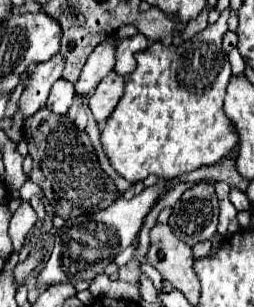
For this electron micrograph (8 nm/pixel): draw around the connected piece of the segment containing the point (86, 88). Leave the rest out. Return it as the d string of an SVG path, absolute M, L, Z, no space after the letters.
M115 35L107 37L103 43L99 43L95 47L95 51L91 53L91 57L87 59L87 65L81 71L79 81L75 83L75 91L81 95L89 95L99 81L113 71L115 67L115 51L117 51L117 43L115 43Z

